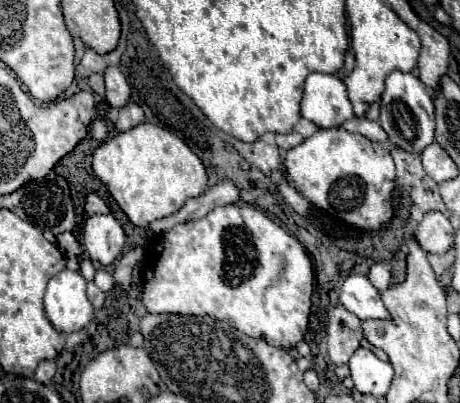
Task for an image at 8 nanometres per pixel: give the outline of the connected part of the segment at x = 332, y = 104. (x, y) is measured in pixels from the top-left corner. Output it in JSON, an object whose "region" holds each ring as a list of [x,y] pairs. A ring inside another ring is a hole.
{"region":[[[313,72],[305,80],[305,94],[301,100],[301,116],[311,120],[317,128],[329,130],[333,126],[341,126],[343,122],[353,118],[353,108],[351,102],[347,100],[347,90],[343,80],[339,80],[335,74],[319,74]]]}

